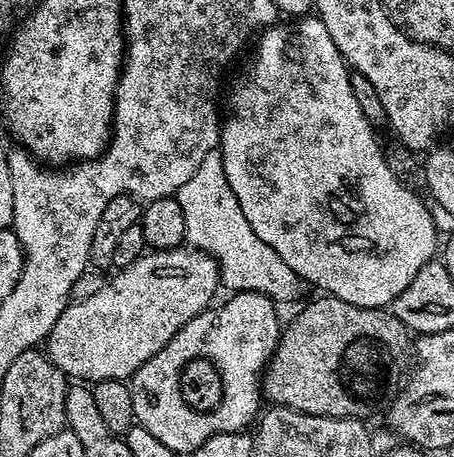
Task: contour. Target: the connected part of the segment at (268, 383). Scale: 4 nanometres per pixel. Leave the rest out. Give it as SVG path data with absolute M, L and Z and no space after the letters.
M317 295L282 328L277 350L263 374L263 393L268 400L269 397L273 400L270 402L274 406L303 411L307 415L369 419L380 409L381 412L388 410L397 398L410 361L410 330L388 308L368 309L338 297Z

